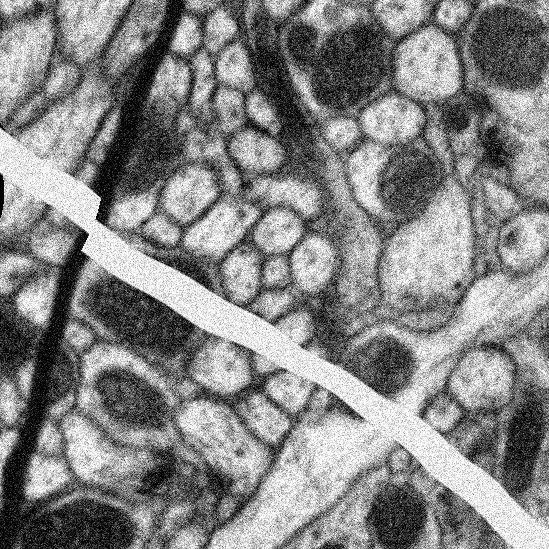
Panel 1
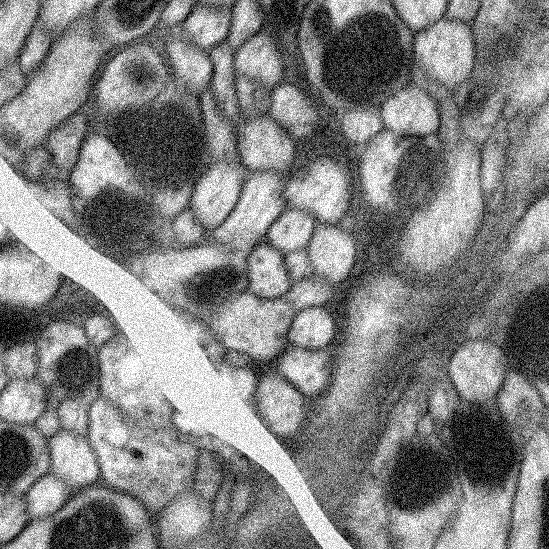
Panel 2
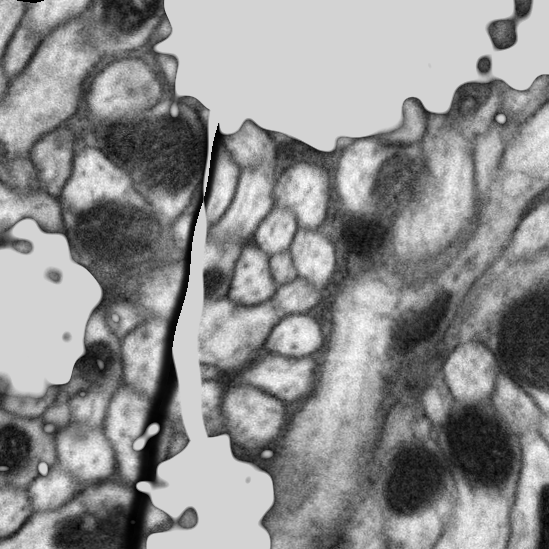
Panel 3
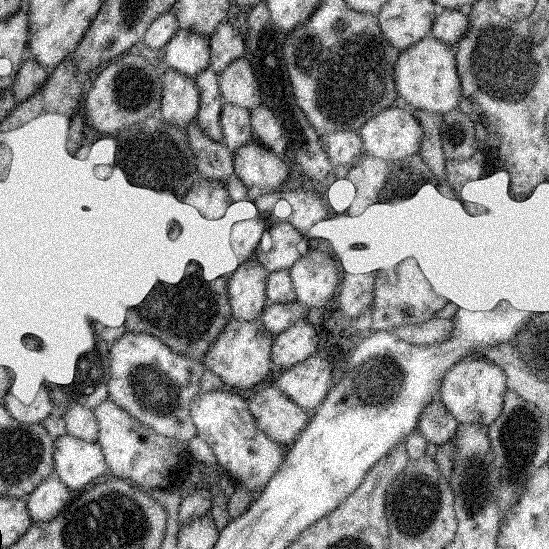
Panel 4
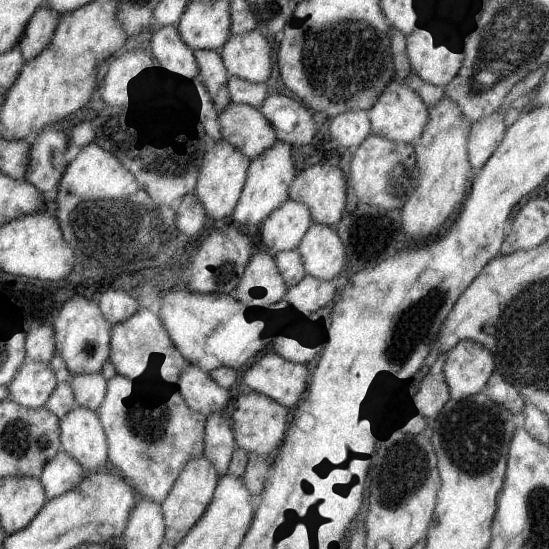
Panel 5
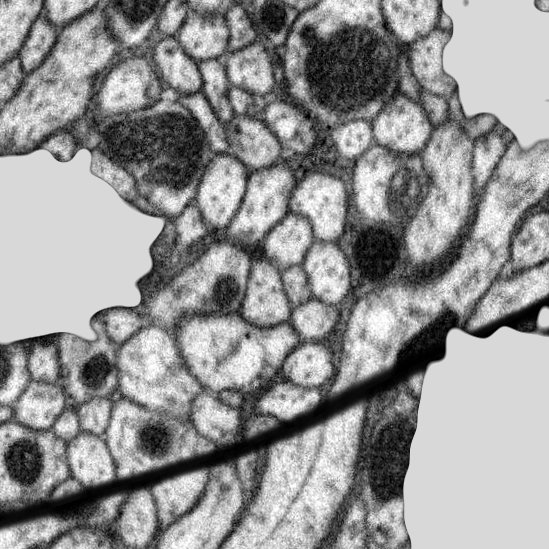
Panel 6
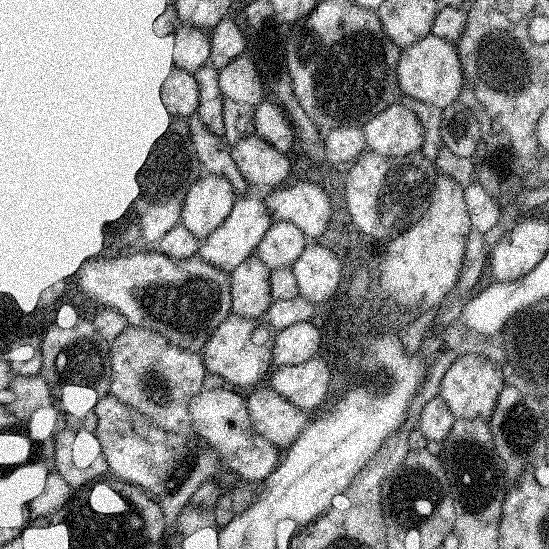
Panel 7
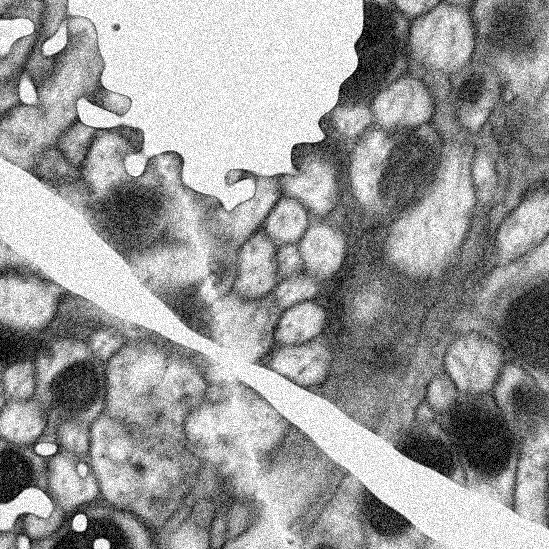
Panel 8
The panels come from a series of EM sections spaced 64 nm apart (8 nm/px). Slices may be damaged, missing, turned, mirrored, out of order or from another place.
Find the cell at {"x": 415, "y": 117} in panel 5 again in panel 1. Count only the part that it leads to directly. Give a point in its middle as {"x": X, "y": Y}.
{"x": 394, "y": 121}

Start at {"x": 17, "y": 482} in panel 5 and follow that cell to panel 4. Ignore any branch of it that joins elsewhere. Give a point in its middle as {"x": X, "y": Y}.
{"x": 3, "y": 521}

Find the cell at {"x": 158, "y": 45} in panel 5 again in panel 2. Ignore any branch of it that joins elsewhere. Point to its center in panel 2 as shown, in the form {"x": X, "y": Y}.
{"x": 192, "y": 70}

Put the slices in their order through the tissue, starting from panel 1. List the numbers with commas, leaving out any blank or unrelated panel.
1, 4, 7, 8, 2, 3, 6, 5

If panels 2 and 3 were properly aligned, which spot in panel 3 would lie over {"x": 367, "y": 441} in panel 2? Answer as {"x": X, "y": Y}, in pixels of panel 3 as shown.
{"x": 365, "y": 446}

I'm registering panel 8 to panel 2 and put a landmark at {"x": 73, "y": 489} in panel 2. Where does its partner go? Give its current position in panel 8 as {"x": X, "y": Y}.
{"x": 73, "y": 507}

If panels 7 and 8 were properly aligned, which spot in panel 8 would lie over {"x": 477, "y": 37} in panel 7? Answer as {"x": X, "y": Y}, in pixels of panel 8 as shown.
{"x": 490, "y": 5}

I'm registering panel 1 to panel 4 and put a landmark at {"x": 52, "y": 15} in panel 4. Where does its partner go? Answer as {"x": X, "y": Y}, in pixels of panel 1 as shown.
{"x": 83, "y": 7}

